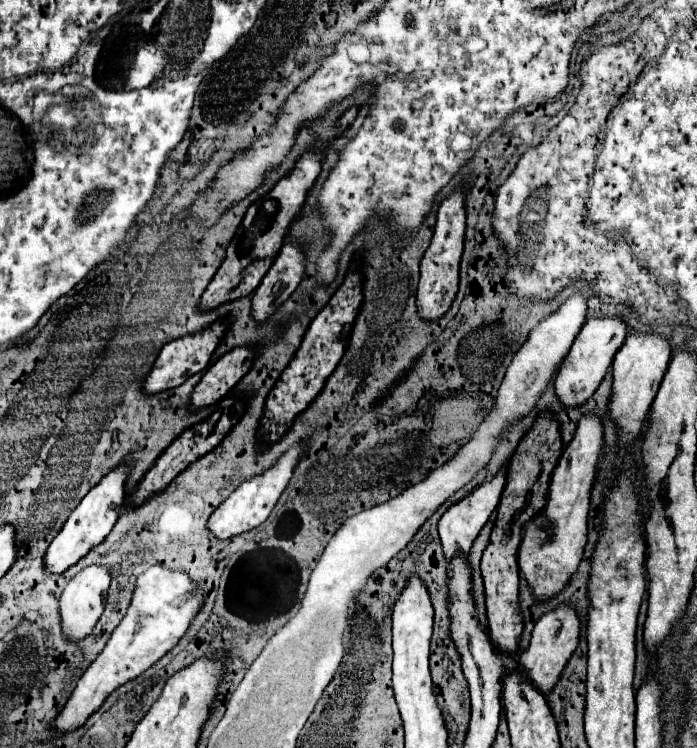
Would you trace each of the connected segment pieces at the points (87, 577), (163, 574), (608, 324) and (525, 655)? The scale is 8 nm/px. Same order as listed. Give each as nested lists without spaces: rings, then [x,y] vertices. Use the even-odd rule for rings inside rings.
[[[102,564],[86,566],[84,570],[80,570],[68,582],[68,586],[64,588],[64,592],[60,596],[60,614],[62,614],[62,632],[64,632],[64,636],[68,636],[70,640],[78,640],[78,638],[84,638],[92,632],[92,628],[96,626],[96,622],[98,622],[98,618],[104,610],[108,586],[110,586],[110,572]]]
[[[152,566],[144,574],[140,574],[122,622],[114,628],[100,656],[96,656],[96,660],[78,680],[78,686],[58,714],[54,728],[58,732],[70,732],[82,726],[86,718],[100,708],[100,704],[112,690],[140,676],[178,644],[178,640],[186,634],[192,620],[196,618],[200,606],[204,606],[204,596],[198,592],[196,582],[188,572],[168,566]]]
[[[620,314],[596,316],[596,318],[590,318],[582,326],[580,334],[576,336],[576,340],[574,340],[574,344],[572,344],[568,356],[566,356],[566,362],[562,362],[562,366],[558,370],[556,384],[554,384],[556,394],[560,396],[560,400],[566,406],[578,406],[594,394],[600,380],[608,372],[608,368],[612,364],[612,358],[614,358],[616,350],[620,348],[620,344],[624,342],[626,334],[628,334],[628,324]]]
[[[562,602],[554,610],[540,616],[540,620],[532,630],[532,640],[528,650],[520,654],[520,668],[528,674],[530,682],[540,692],[550,692],[550,688],[558,682],[568,658],[578,646],[578,638],[580,638],[580,618],[572,602]]]

